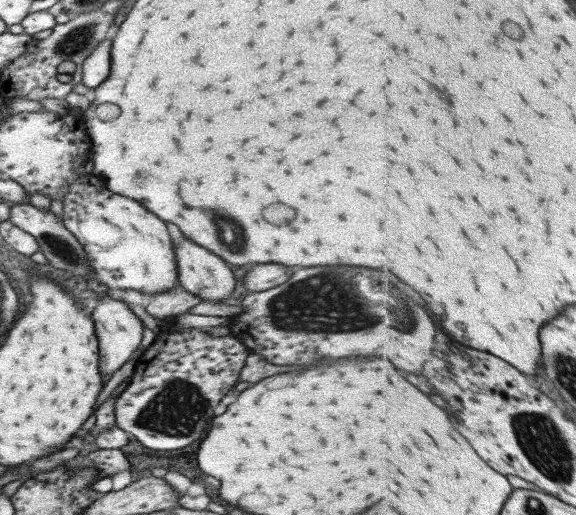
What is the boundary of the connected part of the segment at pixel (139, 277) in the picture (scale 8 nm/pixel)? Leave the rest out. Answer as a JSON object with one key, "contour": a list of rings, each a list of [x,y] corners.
{"contour":[[[86,173],[70,186],[62,202],[64,226],[86,250],[100,288],[158,294],[172,290],[179,282],[174,244],[166,224],[136,200],[114,194],[101,177]]]}

